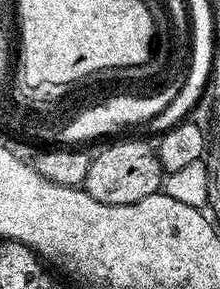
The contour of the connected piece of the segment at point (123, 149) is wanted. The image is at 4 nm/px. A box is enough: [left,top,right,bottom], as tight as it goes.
[83,141,165,206]

